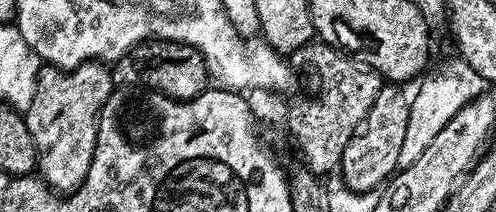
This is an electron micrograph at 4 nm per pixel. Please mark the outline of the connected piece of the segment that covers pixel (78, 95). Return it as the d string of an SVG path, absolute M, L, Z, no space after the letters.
M87 61L70 70L45 64L36 76L34 99L23 118L36 144L39 176L57 194L75 193L90 171L100 113L113 96L112 73L108 69L102 61Z

